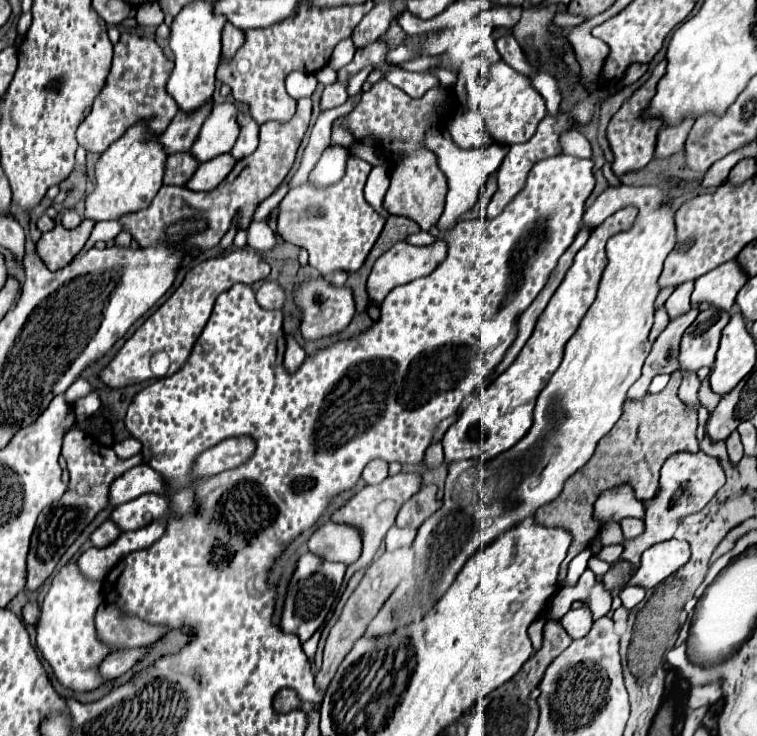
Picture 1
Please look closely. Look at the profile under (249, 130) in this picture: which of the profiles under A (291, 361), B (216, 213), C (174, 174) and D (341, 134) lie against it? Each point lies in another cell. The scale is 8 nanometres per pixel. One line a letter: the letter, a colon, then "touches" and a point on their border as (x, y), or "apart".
A: apart
B: touches (255, 148)
C: apart
D: apart

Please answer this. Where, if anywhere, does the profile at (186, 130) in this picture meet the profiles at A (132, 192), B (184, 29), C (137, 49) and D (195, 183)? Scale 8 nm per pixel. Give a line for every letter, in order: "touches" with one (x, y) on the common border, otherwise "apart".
A: touches (162, 146)
B: touches (194, 110)
C: touches (169, 124)
D: apart

